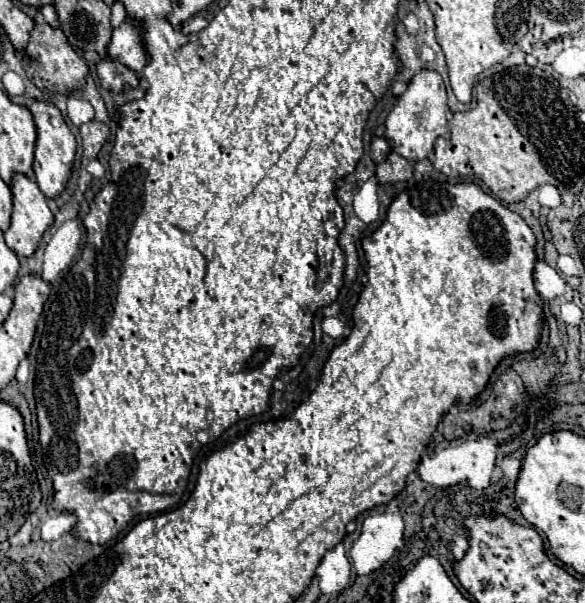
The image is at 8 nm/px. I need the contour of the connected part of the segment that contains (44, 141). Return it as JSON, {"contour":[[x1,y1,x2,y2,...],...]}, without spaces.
{"contour":[[33,100,29,110,31,110,35,126,37,126,37,144,35,144,35,162,33,162,35,180,47,198,55,198,63,192,65,182,71,174,77,144,75,144,75,138,73,138,71,130,67,128,67,124,55,104,45,102,45,100]]}

